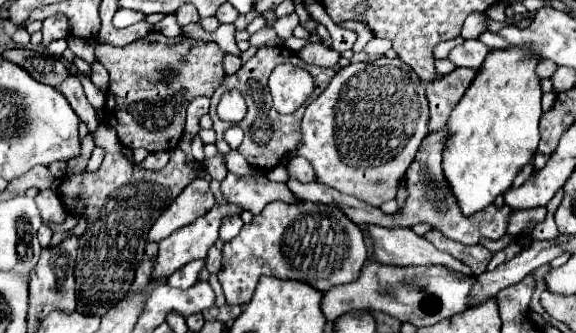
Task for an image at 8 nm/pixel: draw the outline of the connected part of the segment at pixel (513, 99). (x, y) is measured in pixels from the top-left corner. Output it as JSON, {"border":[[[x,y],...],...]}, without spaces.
{"border":[[[520,45],[520,47],[508,47],[508,49],[490,49],[490,55],[486,57],[486,63],[478,69],[478,75],[474,77],[474,83],[466,89],[458,105],[454,107],[450,119],[448,119],[448,139],[444,145],[444,175],[450,183],[452,193],[456,195],[462,213],[472,215],[476,211],[482,211],[494,199],[508,191],[514,177],[520,173],[520,169],[532,159],[536,153],[540,133],[538,133],[538,121],[542,115],[540,109],[540,79],[536,73],[538,63],[542,61],[542,55],[532,45]]]}

